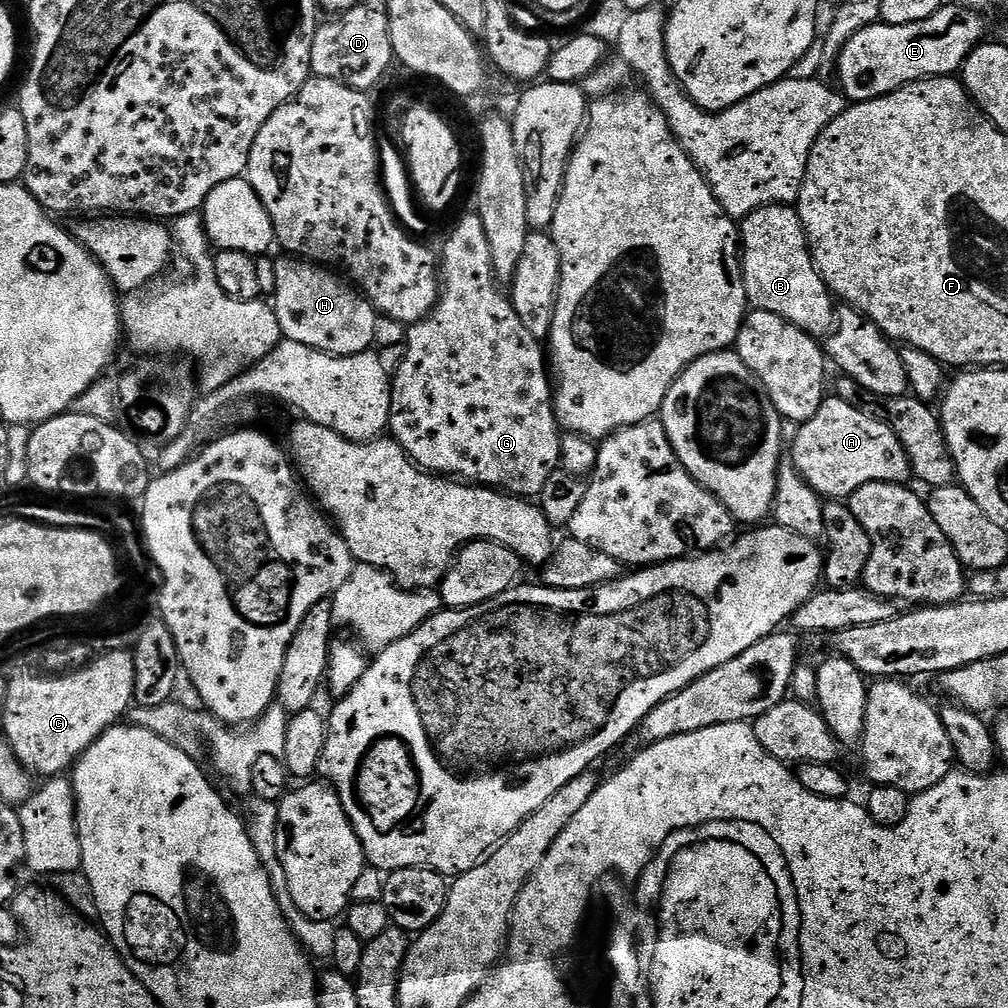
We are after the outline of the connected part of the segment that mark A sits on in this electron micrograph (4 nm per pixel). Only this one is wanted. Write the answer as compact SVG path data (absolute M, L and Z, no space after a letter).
M829 395L820 403L814 418L803 421L796 432L796 441L790 445L792 461L810 487L822 498L832 502L840 502L853 496L862 486L870 482L886 482L887 484L907 485L913 479L912 463L908 461L902 442L894 434L894 430L885 424L879 415L867 416L860 408L852 405L851 399Z

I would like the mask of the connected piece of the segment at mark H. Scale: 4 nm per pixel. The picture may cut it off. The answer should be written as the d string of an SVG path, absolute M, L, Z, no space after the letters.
M299 258L284 259L288 260L275 261L277 288L270 300L276 309L283 339L302 342L302 346L329 352L332 356L369 351L376 340L376 309L335 271Z

